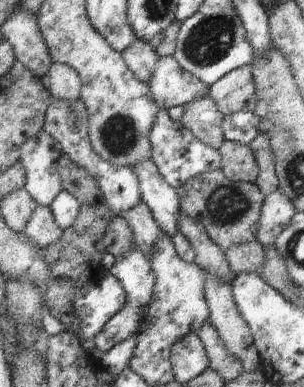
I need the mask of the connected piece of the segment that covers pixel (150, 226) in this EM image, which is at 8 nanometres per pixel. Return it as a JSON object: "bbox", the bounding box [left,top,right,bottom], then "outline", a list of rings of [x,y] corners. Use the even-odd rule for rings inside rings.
{"bbox":[121,199,161,256],"outline":[[[143,199],[137,201],[137,205],[133,209],[129,209],[127,213],[123,213],[121,217],[127,221],[127,225],[133,233],[134,244],[141,248],[145,256],[151,255],[151,251],[153,251],[151,247],[157,243],[161,229]]]}

